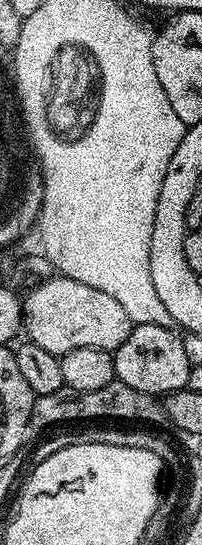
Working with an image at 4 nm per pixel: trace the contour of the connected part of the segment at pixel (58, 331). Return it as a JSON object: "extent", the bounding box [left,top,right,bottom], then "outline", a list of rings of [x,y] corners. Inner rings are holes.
{"extent":[25,277,132,357],"outline":[[[56,277],[45,281],[39,287],[30,288],[25,299],[25,335],[30,342],[41,345],[41,349],[49,349],[49,353],[62,357],[73,349],[105,349],[114,353],[129,337],[132,329],[131,318],[121,309],[121,301],[113,301],[109,293],[101,293],[101,289],[93,289],[93,285],[81,285],[81,281]]]}

